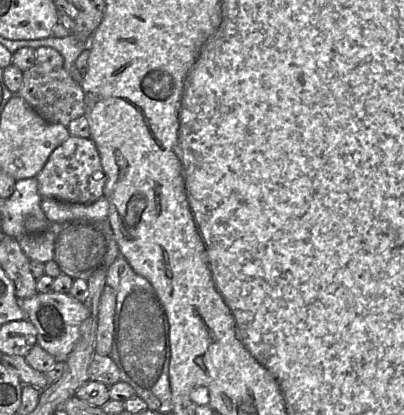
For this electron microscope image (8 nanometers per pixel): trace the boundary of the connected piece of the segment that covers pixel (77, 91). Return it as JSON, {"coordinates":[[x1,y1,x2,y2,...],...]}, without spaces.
{"coordinates":[[35,64,30,69,23,72,23,84,18,92,26,102,46,121,68,126,69,123,85,114,85,95,82,85,78,83,70,73,64,68,43,67]]}

